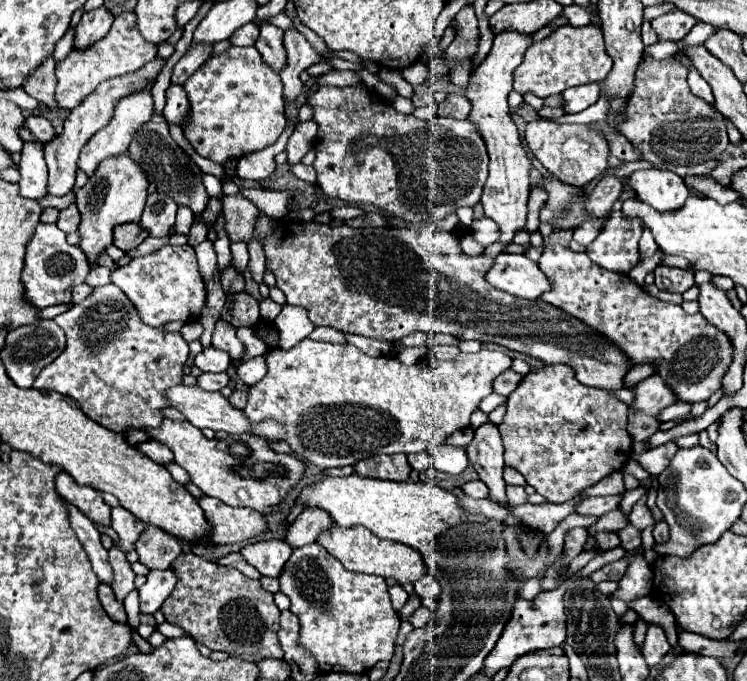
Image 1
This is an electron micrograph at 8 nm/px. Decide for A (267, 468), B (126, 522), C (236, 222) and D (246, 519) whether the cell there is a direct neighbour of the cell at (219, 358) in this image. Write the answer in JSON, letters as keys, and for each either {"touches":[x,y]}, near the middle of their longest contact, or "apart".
{"A":"apart","B":"apart","C":"apart","D":"apart"}

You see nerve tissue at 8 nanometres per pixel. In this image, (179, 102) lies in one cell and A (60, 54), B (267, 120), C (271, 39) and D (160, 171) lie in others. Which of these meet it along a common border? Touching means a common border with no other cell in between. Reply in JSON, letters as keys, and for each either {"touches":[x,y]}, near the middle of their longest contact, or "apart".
{"A":"apart","B":{"touches":[189,105]},"C":"apart","D":{"touches":[165,118]}}

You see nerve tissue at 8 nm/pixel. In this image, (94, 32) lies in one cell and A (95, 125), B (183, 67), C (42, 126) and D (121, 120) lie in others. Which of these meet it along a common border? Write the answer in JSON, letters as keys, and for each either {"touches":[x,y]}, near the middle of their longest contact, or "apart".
{"A":"apart","B":"apart","C":"apart","D":"apart"}

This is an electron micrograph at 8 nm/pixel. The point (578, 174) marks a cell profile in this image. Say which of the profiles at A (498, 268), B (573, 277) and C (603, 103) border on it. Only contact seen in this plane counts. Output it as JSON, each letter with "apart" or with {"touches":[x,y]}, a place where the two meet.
{"A":"apart","B":"apart","C":{"touches":[567,124]}}

